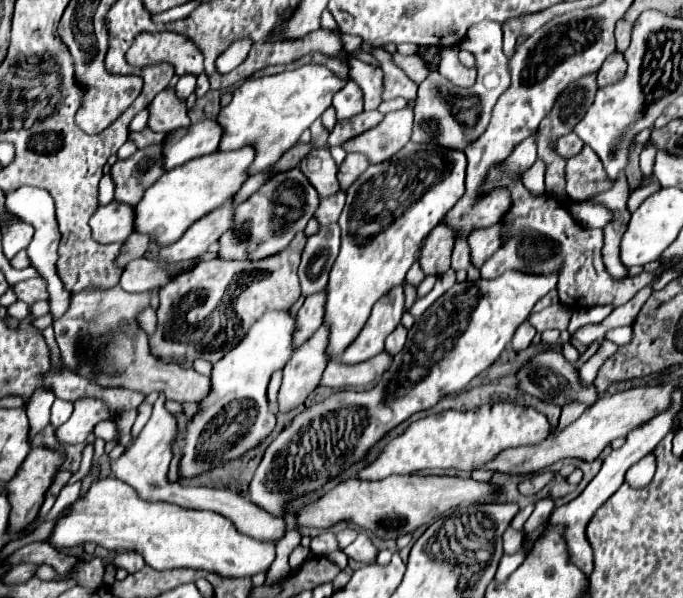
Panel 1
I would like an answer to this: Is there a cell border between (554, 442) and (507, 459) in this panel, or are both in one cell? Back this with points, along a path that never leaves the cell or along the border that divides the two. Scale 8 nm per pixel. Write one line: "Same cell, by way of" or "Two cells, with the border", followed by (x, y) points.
Same cell, by way of (530, 450)

